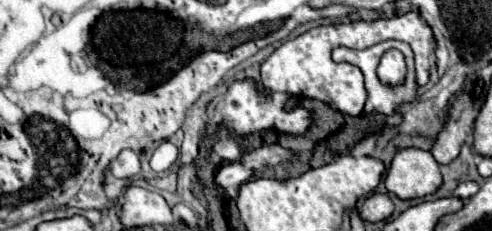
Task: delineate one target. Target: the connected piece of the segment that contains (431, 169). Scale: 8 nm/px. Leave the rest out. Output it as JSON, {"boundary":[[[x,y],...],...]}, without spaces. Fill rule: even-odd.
{"boundary":[[[402,149],[396,153],[388,175],[386,189],[398,199],[418,199],[434,193],[442,185],[440,165],[428,151]]]}

